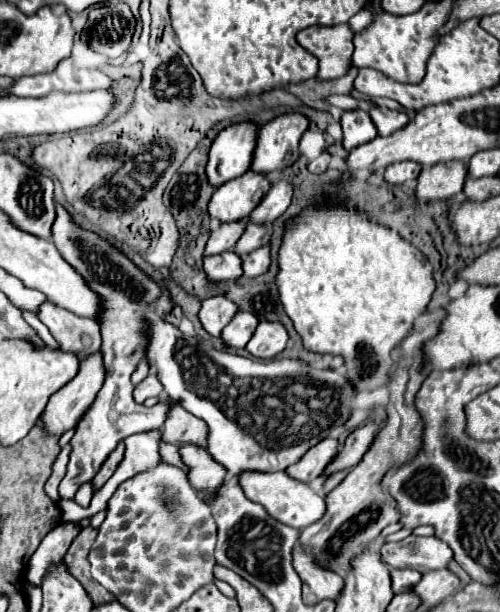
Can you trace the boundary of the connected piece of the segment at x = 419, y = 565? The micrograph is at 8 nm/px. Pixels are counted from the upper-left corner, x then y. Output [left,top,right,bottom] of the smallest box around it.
[381,535,453,573]

